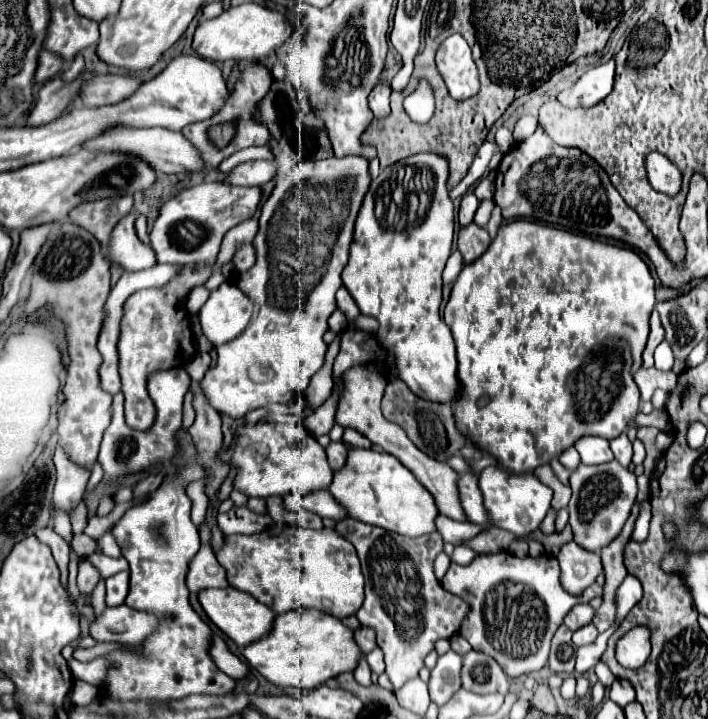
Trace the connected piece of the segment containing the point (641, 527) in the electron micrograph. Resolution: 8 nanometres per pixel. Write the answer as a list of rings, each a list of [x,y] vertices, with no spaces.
[[[643,501],[641,515],[639,515],[639,519],[635,523],[635,529],[633,529],[633,537],[631,537],[633,541],[643,543],[647,539],[647,535],[649,535],[649,521],[651,521],[651,505],[649,505],[649,501]]]

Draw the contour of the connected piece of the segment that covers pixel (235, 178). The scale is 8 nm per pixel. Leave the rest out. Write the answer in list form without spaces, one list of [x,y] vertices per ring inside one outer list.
[[[269,159],[247,161],[247,163],[237,165],[237,167],[229,173],[227,183],[253,187],[253,185],[263,185],[263,183],[267,183],[273,175],[275,175],[275,163],[273,163],[273,161],[269,161]]]

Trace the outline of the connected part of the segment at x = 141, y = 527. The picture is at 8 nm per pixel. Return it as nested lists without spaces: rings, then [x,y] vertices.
[[[185,464],[179,471],[179,477],[173,479],[167,485],[161,485],[147,503],[129,509],[119,523],[113,529],[113,535],[123,551],[123,557],[129,561],[129,595],[125,603],[129,607],[135,607],[139,611],[153,611],[165,617],[165,621],[159,625],[159,629],[149,635],[141,645],[135,645],[135,649],[141,649],[145,657],[139,657],[131,651],[117,651],[107,655],[107,659],[113,663],[113,667],[107,673],[105,685],[101,687],[107,697],[121,699],[121,701],[131,701],[131,699],[181,699],[193,693],[211,693],[211,695],[225,695],[231,693],[235,687],[235,681],[227,677],[209,657],[207,649],[211,643],[211,629],[201,621],[201,617],[193,611],[189,603],[189,589],[185,583],[187,577],[187,563],[195,553],[199,551],[199,533],[197,527],[191,521],[191,501],[185,495],[183,485],[193,479],[202,479],[205,472],[197,464]]]

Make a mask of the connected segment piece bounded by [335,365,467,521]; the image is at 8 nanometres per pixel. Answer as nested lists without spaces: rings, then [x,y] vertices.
[[[363,365],[363,367],[349,369],[347,373],[343,373],[343,393],[339,395],[339,409],[335,413],[335,421],[341,427],[357,429],[371,443],[379,445],[385,453],[397,457],[425,485],[425,489],[435,497],[435,503],[437,503],[441,515],[455,519],[455,521],[467,521],[467,517],[463,517],[463,507],[459,505],[459,489],[455,489],[455,481],[459,481],[459,473],[455,473],[447,463],[441,463],[441,461],[427,457],[423,451],[419,451],[409,441],[409,437],[405,435],[405,431],[399,425],[387,421],[381,415],[379,403],[381,403],[385,385],[387,385],[387,379],[383,375],[379,377],[377,367],[373,367],[373,365]]]

